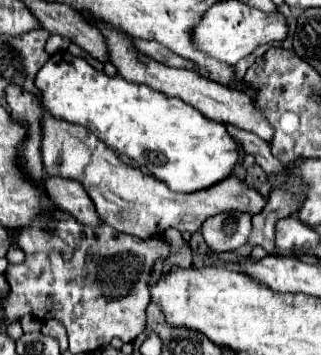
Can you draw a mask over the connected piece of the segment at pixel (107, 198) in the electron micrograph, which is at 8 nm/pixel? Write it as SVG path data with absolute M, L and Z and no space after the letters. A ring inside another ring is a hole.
M46 111L42 131L42 157L46 173L80 181L90 199L94 201L102 221L118 229L120 233L128 233L140 239L162 235L170 227L178 229L180 233L196 233L208 217L230 211L256 215L266 205L266 197L260 195L256 187L246 185L242 177L228 177L226 181L212 185L212 189L202 189L198 193L174 193L168 189L164 181L158 181L156 177L144 175L140 169L126 165L110 147L106 147L88 129L66 121L58 121L50 117Z

